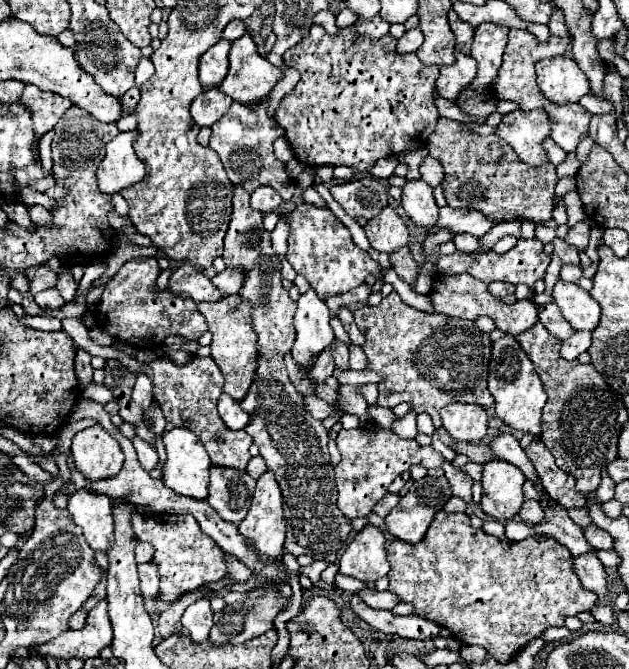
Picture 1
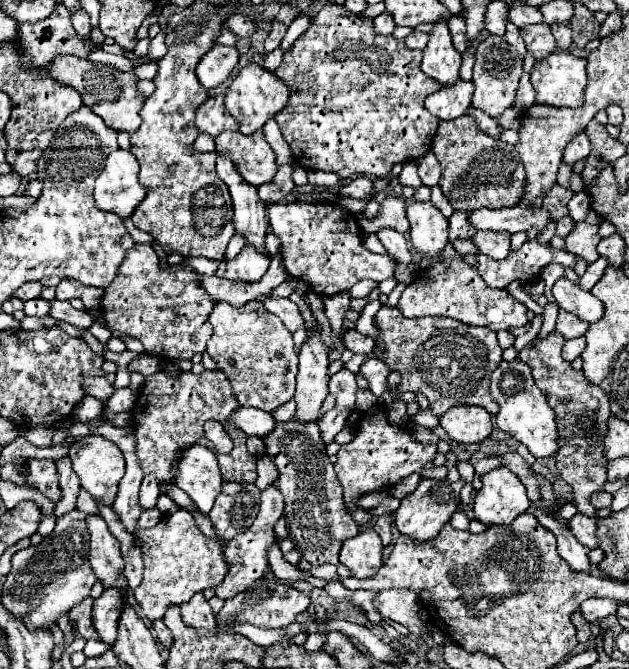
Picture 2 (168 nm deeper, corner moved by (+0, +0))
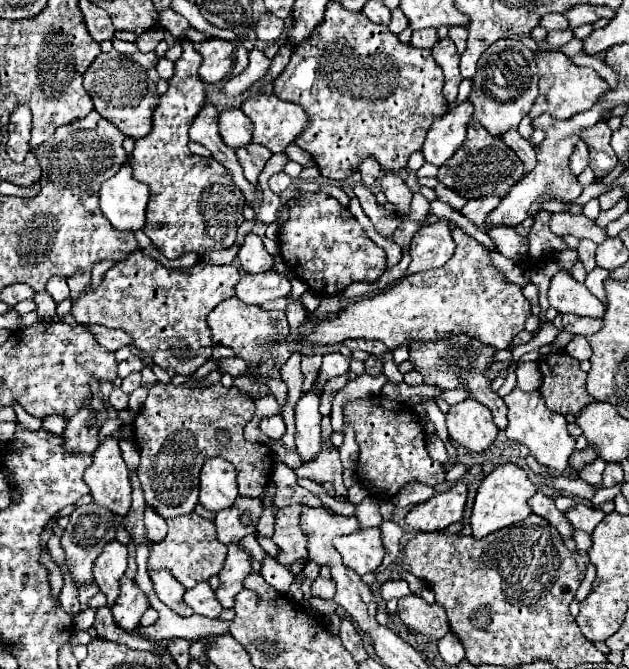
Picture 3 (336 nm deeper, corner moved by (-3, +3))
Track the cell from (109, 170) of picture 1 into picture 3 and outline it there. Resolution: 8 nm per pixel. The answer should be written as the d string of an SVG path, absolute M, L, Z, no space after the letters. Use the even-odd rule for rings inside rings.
M125 162L119 172L101 184L101 212L119 230L139 230L145 224L149 186L133 178L133 166Z

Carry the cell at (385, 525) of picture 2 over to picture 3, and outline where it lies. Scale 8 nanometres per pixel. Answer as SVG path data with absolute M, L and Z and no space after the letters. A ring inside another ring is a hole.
M385 520L381 524L381 532L383 532L383 544L385 544L385 560L379 566L379 572L383 572L389 564L395 562L395 558L399 554L399 538L401 538L403 530L401 530L399 524L395 524L391 520Z

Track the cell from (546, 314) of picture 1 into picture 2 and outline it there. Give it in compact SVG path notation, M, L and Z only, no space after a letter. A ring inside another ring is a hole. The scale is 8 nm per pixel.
M560 311L556 321L556 331L562 333L562 337L566 339L574 339L574 337L582 337L588 331L588 323L568 311Z

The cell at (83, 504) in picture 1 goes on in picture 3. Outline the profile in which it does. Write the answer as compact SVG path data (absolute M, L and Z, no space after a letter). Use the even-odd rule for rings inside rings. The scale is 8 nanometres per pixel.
M117 540L107 542L99 558L95 560L95 582L101 588L101 592L107 596L107 604L113 604L113 598L117 598L119 592L119 578L127 570L127 546L119 544Z

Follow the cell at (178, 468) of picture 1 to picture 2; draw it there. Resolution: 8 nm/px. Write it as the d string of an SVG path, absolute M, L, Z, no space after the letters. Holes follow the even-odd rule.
M202 445L188 447L176 465L176 485L196 501L196 505L202 513L208 513L214 505L216 495L222 493L222 473L220 473L216 455Z

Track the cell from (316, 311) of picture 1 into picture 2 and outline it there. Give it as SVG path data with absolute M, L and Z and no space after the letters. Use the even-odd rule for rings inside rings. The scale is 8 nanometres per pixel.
M318 329L300 349L300 363L296 375L296 413L298 423L316 423L320 419L320 407L328 395L328 349L320 341Z

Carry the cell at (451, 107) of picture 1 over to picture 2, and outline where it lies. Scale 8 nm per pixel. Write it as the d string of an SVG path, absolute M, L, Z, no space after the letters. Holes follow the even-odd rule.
M470 107L468 111L466 111L468 115L474 115L474 119L478 121L478 127L482 129L482 131L486 131L488 135L492 135L492 137L500 137L500 133L502 133L502 127L492 119L492 117L488 117L486 113L482 113L482 111L476 111L474 107Z

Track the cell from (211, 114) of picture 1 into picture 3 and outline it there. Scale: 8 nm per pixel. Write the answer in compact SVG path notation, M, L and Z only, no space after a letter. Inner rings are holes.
M223 108L219 110L219 134L231 148L239 148L241 144L251 142L253 124L249 118L241 112L241 108Z

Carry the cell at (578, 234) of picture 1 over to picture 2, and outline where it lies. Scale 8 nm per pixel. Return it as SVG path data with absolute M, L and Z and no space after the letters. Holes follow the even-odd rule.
M576 223L572 233L566 237L566 249L570 253L574 253L576 257L594 263L598 259L598 251L596 245L600 243L600 235L598 235L598 225L590 225L590 223Z

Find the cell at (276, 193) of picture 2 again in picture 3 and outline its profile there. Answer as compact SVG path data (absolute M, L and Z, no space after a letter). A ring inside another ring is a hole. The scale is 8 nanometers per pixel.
M277 172L269 178L269 188L275 192L275 194L281 194L283 190L287 190L289 186L293 184L293 180L285 174L285 172Z

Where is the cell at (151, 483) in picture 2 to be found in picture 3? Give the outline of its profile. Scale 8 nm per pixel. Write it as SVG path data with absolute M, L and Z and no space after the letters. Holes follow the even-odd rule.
M151 506L145 508L145 518L143 518L143 522L145 522L145 528L147 528L147 538L149 538L149 540L163 540L167 524L165 524L165 520L157 514L155 508L151 508Z

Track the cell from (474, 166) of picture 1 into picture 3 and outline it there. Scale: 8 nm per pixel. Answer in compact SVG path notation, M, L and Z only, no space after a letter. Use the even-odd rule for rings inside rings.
M475 118L467 124L467 138L461 148L439 168L437 180L459 196L471 200L481 196L507 196L511 186L523 176L523 166L519 156L497 136L491 136Z

